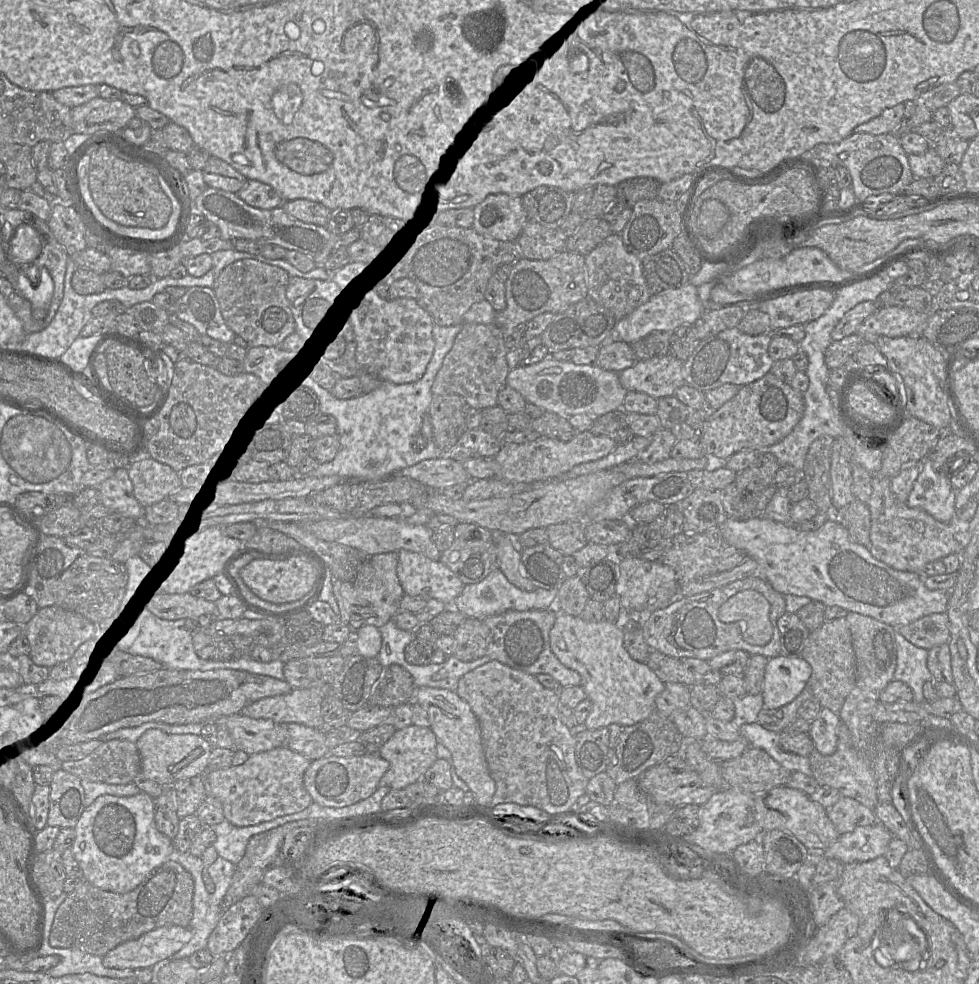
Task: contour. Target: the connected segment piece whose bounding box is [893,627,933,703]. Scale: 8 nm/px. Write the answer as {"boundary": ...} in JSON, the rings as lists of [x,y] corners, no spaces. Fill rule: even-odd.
{"boundary":[[[894,627],[897,643],[897,667],[893,680],[902,681],[913,691],[913,701],[925,701],[923,685],[932,681],[933,676],[927,667],[928,650],[917,647],[905,639]]]}

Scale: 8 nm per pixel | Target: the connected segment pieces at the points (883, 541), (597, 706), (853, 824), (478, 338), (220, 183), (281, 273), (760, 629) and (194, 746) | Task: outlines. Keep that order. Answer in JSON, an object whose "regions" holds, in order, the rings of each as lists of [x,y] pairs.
{"regions":[[[[879,475],[872,476],[872,494],[867,503],[871,522],[871,554],[896,570],[923,574],[923,568],[929,562],[943,559],[952,553],[961,553],[955,540],[959,525],[939,522],[924,510],[899,502],[891,492],[890,480]]],[[[557,611],[549,632],[551,651],[564,666],[580,674],[581,686],[592,703],[592,710],[584,722],[587,730],[610,724],[630,726],[645,720],[656,709],[655,699],[665,688],[646,663],[631,658],[624,647],[620,623],[605,619],[589,622],[580,616]]],[[[842,796],[837,803],[826,810],[840,835],[851,832],[857,827],[871,826],[877,822],[874,810],[846,796]]],[[[495,323],[463,324],[435,377],[433,395],[457,394],[464,397],[470,407],[480,410],[498,405],[498,394],[506,386],[510,372],[507,353],[505,336]]],[[[210,156],[202,173],[208,187],[230,192],[238,192],[247,180],[231,165],[214,156]]],[[[255,259],[237,260],[227,265],[215,278],[212,290],[225,324],[242,339],[246,347],[278,346],[288,335],[295,332],[295,321],[286,289],[290,275],[282,268]]],[[[755,590],[736,593],[718,610],[718,618],[722,622],[738,623],[743,640],[756,646],[764,646],[772,638],[769,614],[769,602]]],[[[159,729],[147,730],[136,742],[141,757],[141,772],[144,776],[165,787],[180,779],[204,776],[208,771],[208,759],[212,746],[195,734],[168,734]]]]}

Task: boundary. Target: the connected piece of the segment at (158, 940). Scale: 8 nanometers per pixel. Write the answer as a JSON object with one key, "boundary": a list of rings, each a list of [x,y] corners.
{"boundary":[[[165,925],[126,941],[102,957],[107,968],[152,968],[178,952],[193,937],[190,927]]]}

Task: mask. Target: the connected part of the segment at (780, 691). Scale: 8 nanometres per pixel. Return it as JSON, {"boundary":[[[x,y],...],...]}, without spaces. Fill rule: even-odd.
{"boundary":[[[801,656],[768,659],[762,688],[763,708],[776,709],[792,702],[804,690],[811,674],[811,665]]]}

